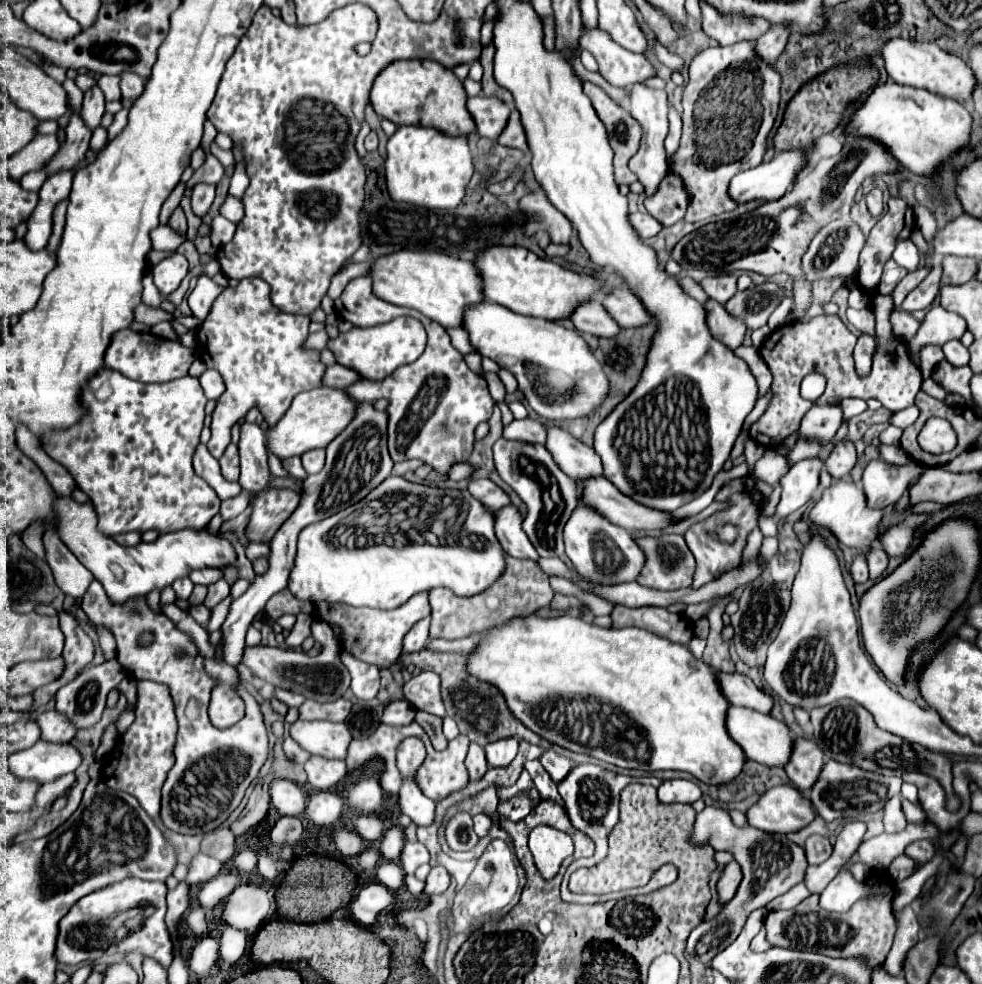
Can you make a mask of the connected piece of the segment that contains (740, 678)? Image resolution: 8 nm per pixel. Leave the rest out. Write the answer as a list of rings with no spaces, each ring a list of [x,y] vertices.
[[[716,672],[718,684],[722,688],[722,696],[732,706],[742,706],[742,708],[754,708],[762,714],[768,714],[772,708],[772,698],[766,696],[762,690],[754,686],[754,682],[744,676],[744,674],[726,674],[726,672]]]

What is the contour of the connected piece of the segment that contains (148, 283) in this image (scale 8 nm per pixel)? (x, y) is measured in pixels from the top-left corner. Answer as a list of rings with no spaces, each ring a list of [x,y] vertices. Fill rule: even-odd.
[[[150,272],[144,274],[144,294],[142,294],[142,302],[146,306],[150,306],[150,308],[160,308],[160,302],[162,302],[162,296],[160,296],[158,288],[154,286]]]

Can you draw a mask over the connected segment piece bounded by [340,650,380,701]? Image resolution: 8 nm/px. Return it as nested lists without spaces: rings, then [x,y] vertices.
[[[344,650],[340,654],[340,660],[346,662],[346,666],[350,668],[350,689],[354,695],[360,700],[367,701],[373,699],[376,694],[372,690],[379,690],[380,688],[380,669],[377,666],[360,662],[358,658],[350,656]]]

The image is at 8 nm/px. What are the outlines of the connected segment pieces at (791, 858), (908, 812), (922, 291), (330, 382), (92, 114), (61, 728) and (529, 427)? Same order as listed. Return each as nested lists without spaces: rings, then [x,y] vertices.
[[[706,806],[698,816],[694,824],[694,844],[710,844],[714,850],[726,850],[734,856],[734,860],[742,868],[742,882],[730,902],[724,904],[724,908],[712,918],[714,926],[710,922],[698,924],[692,934],[688,936],[686,952],[700,960],[702,964],[710,962],[718,952],[728,948],[738,934],[742,932],[742,926],[746,922],[746,916],[758,908],[766,908],[776,896],[788,892],[792,886],[802,882],[804,870],[808,866],[804,850],[788,840],[784,834],[768,834],[762,830],[756,830],[752,826],[734,826],[728,812],[722,808]]]
[[[902,798],[902,809],[908,823],[923,824],[926,821],[926,814],[920,806],[913,805],[910,801]]]
[[[934,266],[932,272],[926,276],[924,282],[920,282],[900,306],[894,306],[894,310],[904,310],[904,312],[914,312],[914,310],[922,310],[922,308],[930,308],[934,298],[938,296],[938,288],[940,288],[940,274],[942,268]]]
[[[334,364],[334,366],[328,366],[326,368],[326,376],[322,376],[322,386],[330,386],[330,388],[346,388],[350,384],[354,384],[356,380],[360,380],[360,376],[346,368],[346,366],[340,366],[340,364]]]
[[[98,84],[84,92],[84,104],[82,104],[82,112],[80,114],[82,114],[84,122],[90,128],[96,128],[100,124],[100,118],[104,114],[104,104],[106,104],[106,100],[104,100],[104,94],[98,88]]]
[[[56,708],[38,714],[36,722],[42,728],[42,738],[50,742],[70,742],[78,732],[74,724],[70,724],[66,716],[62,716]]]
[[[522,418],[522,420],[512,420],[508,426],[504,426],[504,438],[514,438],[520,442],[530,442],[530,444],[544,444],[546,440],[546,430],[542,422],[536,418]]]

